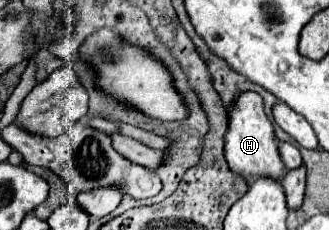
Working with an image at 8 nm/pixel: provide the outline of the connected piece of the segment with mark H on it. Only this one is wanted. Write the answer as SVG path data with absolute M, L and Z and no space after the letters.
M241 93L235 99L235 105L229 109L229 125L225 133L225 159L231 167L231 171L241 173L245 177L257 175L257 177L273 177L281 179L287 171L279 157L277 143L273 143L273 125L267 119L263 111L263 99L259 93Z

